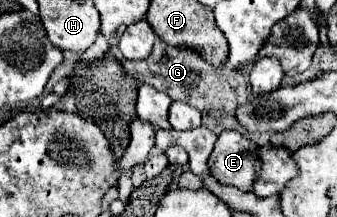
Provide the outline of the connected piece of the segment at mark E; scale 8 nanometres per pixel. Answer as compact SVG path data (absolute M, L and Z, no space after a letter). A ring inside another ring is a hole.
M223 131L209 159L211 175L225 185L233 185L243 191L251 191L255 171L259 163L255 161L257 145L237 131Z

